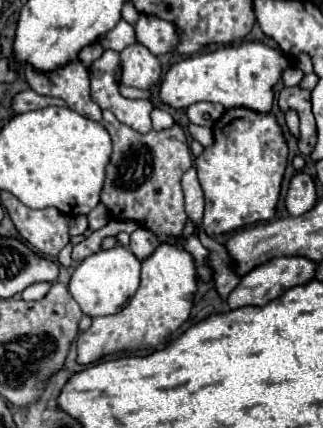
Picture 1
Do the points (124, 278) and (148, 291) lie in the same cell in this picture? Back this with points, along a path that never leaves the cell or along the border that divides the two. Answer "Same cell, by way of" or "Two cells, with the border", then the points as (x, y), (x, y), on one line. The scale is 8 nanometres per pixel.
Two cells, with the border (92, 318), (115, 315), (130, 303), (141, 283), (142, 262)

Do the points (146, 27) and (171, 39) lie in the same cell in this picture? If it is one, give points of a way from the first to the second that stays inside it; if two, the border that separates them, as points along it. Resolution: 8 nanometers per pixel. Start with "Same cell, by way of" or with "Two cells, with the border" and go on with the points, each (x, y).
Same cell, by way of (159, 47), (170, 41)

